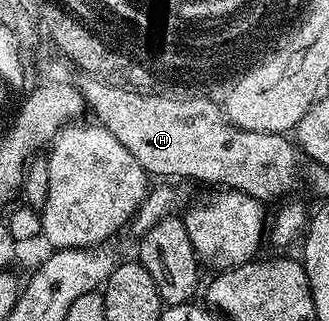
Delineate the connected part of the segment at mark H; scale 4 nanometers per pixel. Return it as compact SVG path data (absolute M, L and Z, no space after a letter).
M83 75L77 81L85 105L94 110L93 119L101 127L107 128L140 162L140 166L151 177L154 176L187 176L190 180L207 180L214 186L225 186L235 192L243 192L263 202L274 200L277 196L286 196L298 184L302 168L298 165L300 152L293 143L286 141L285 135L276 132L253 132L238 128L226 119L225 113L218 104L206 97L158 96L156 93L135 91L132 88L108 86L104 81L88 78Z

